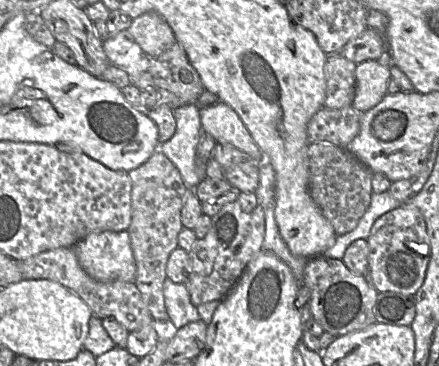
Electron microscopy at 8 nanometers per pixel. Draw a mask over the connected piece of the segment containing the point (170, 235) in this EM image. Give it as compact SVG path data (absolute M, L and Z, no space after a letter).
M158 149L139 167L128 172L131 183L132 218L128 228L131 246L136 262L135 283L148 306L154 320L161 330L167 330L173 324L166 310L163 286L167 278L167 263L171 253L178 247L178 235L183 229L181 211L189 191L176 166Z

